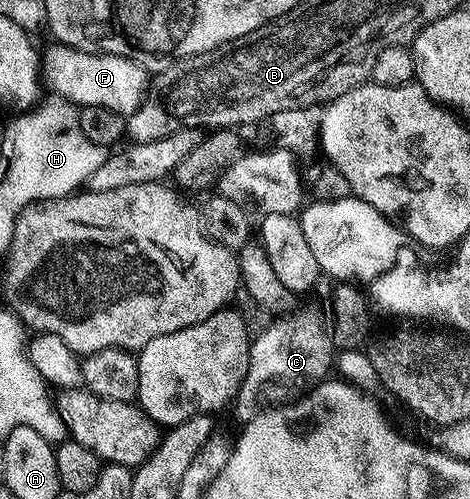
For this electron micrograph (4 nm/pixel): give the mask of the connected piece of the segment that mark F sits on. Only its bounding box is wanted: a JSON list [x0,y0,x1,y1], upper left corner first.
[42,44,150,116]

